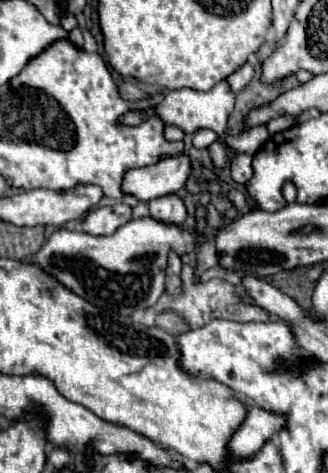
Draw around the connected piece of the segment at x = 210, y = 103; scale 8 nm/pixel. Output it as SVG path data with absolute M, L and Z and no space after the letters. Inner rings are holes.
M223 80L223 82L219 82L217 86L213 86L211 90L207 90L207 92L195 92L195 90L191 90L191 88L171 90L171 92L167 92L167 96L163 98L163 102L157 106L157 110L145 110L145 112L139 112L139 114L131 112L131 114L125 114L125 116L121 118L121 122L135 126L135 124L139 124L143 118L147 118L151 112L157 112L157 114L165 120L167 126L175 124L175 126L179 126L185 134L193 134L193 132L197 132L197 130L201 130L201 128L209 128L209 130L213 130L213 132L217 132L217 134L225 134L225 130L227 130L227 118L229 118L229 114L233 112L233 106L235 106L235 92L229 88L227 80Z

